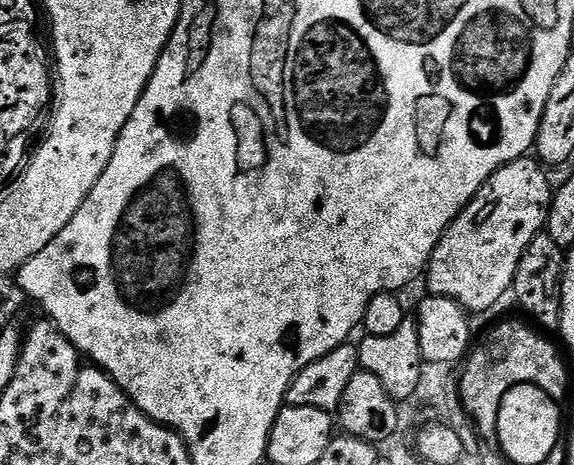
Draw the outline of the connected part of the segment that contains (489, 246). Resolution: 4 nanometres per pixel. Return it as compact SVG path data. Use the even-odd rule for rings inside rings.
M527 155L497 169L488 179L488 183L480 187L478 194L446 228L440 243L436 243L432 251L424 282L426 281L430 288L427 290L433 296L452 299L457 305L474 314L492 308L505 293L507 296L513 290L516 267L520 267L520 259L524 251L528 251L528 243L532 243L532 239L536 239L536 235L543 232L546 217L550 213L550 201L554 198L555 186L550 185L550 177L545 171L547 172L541 160Z

